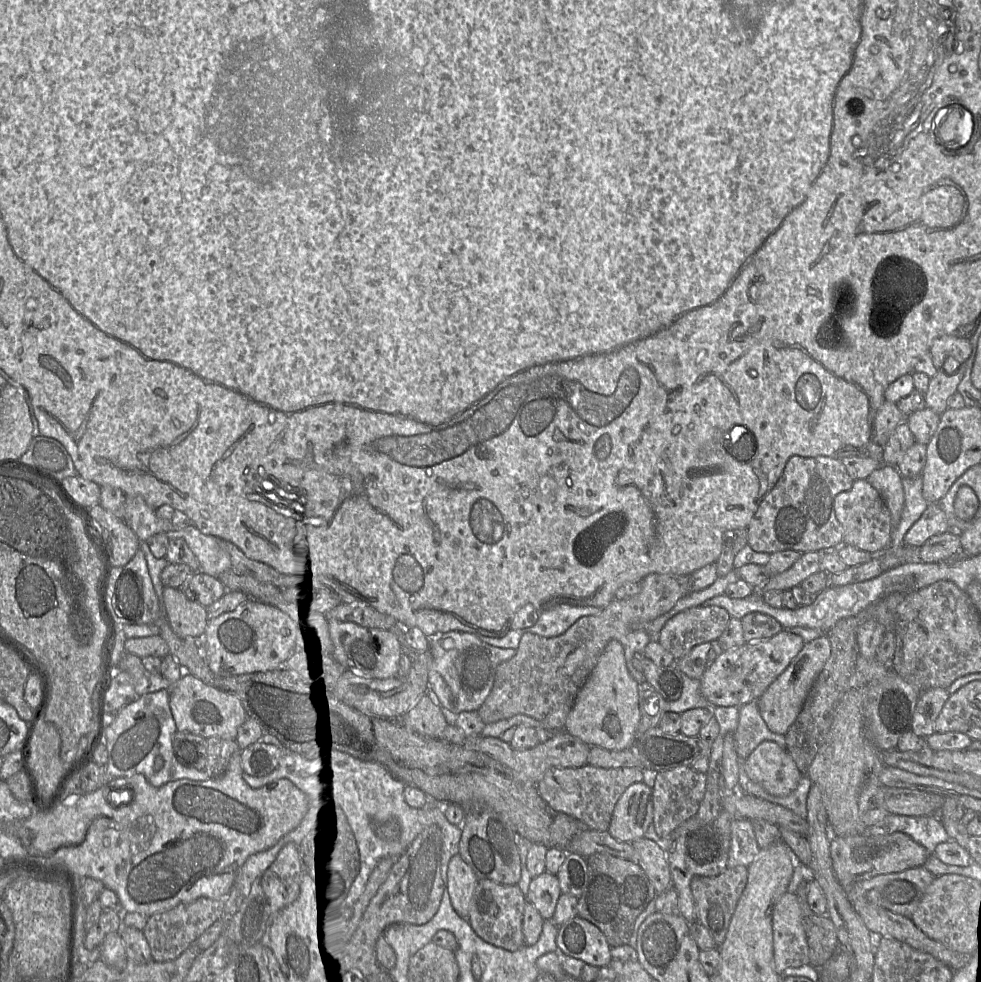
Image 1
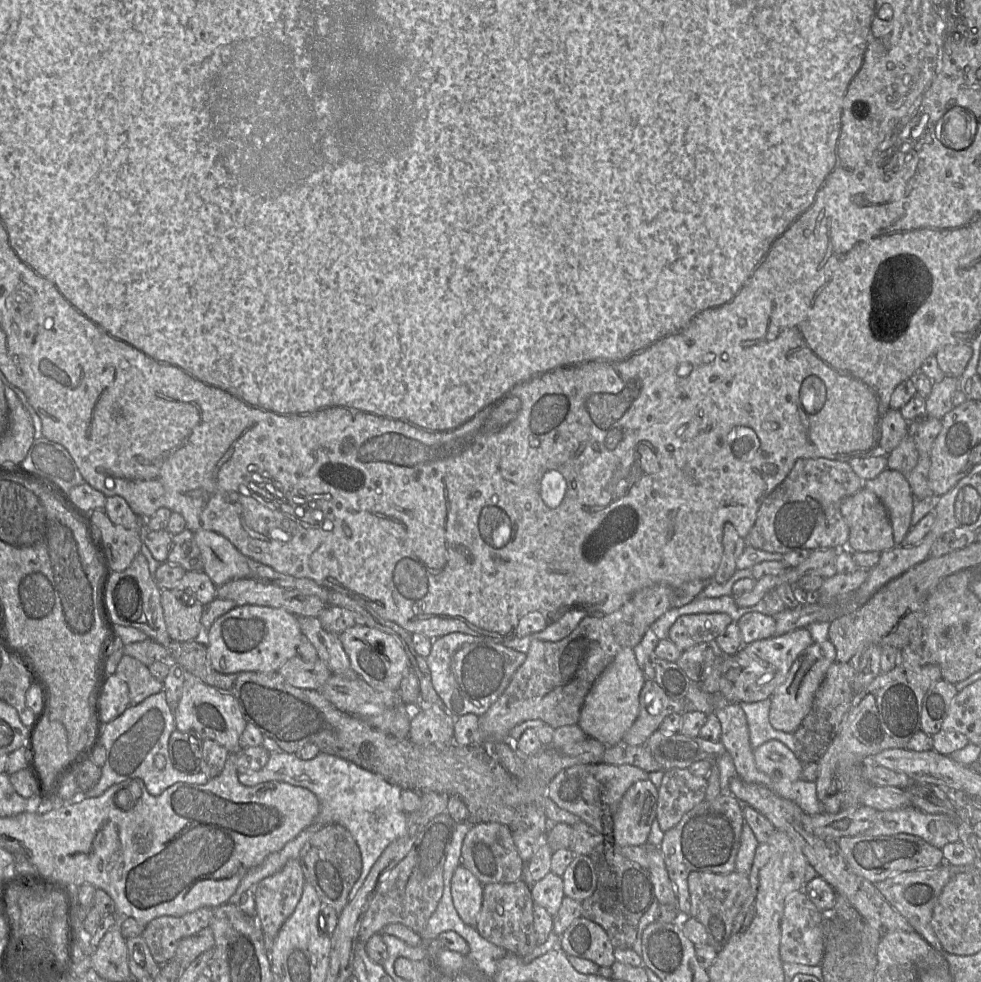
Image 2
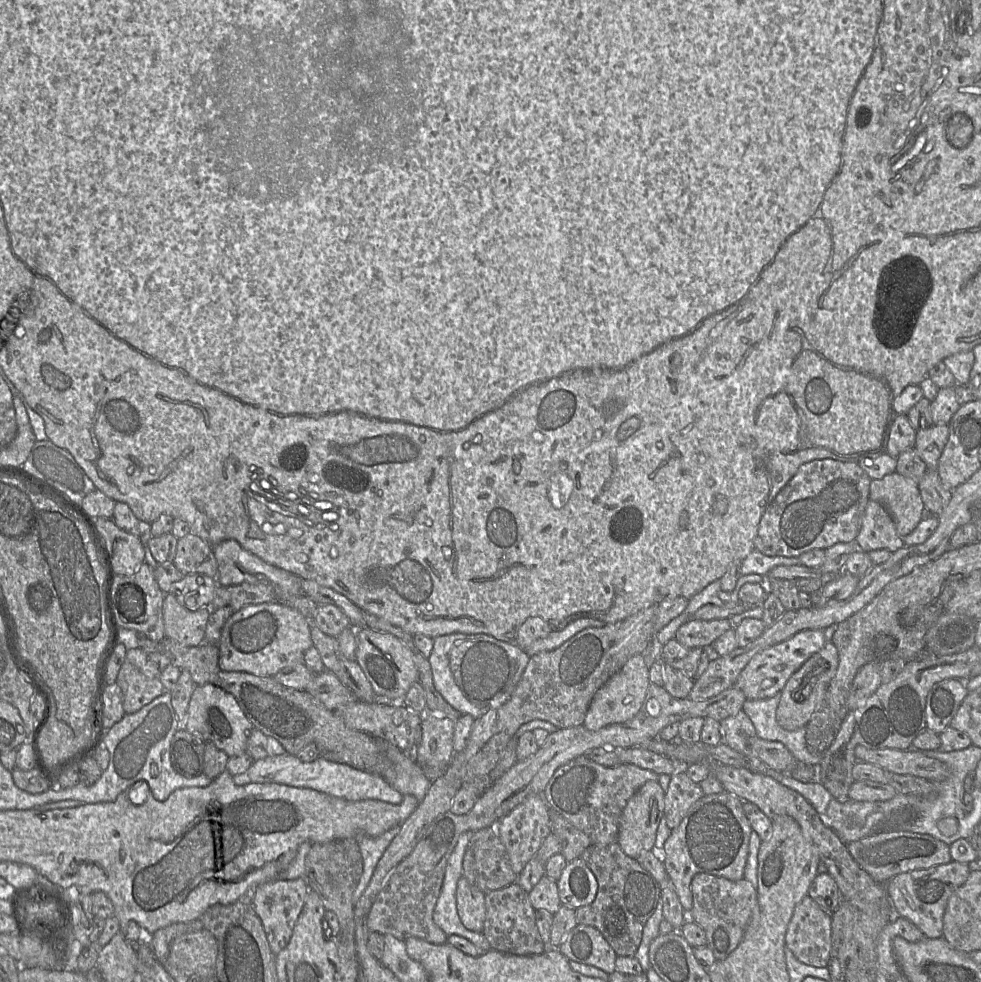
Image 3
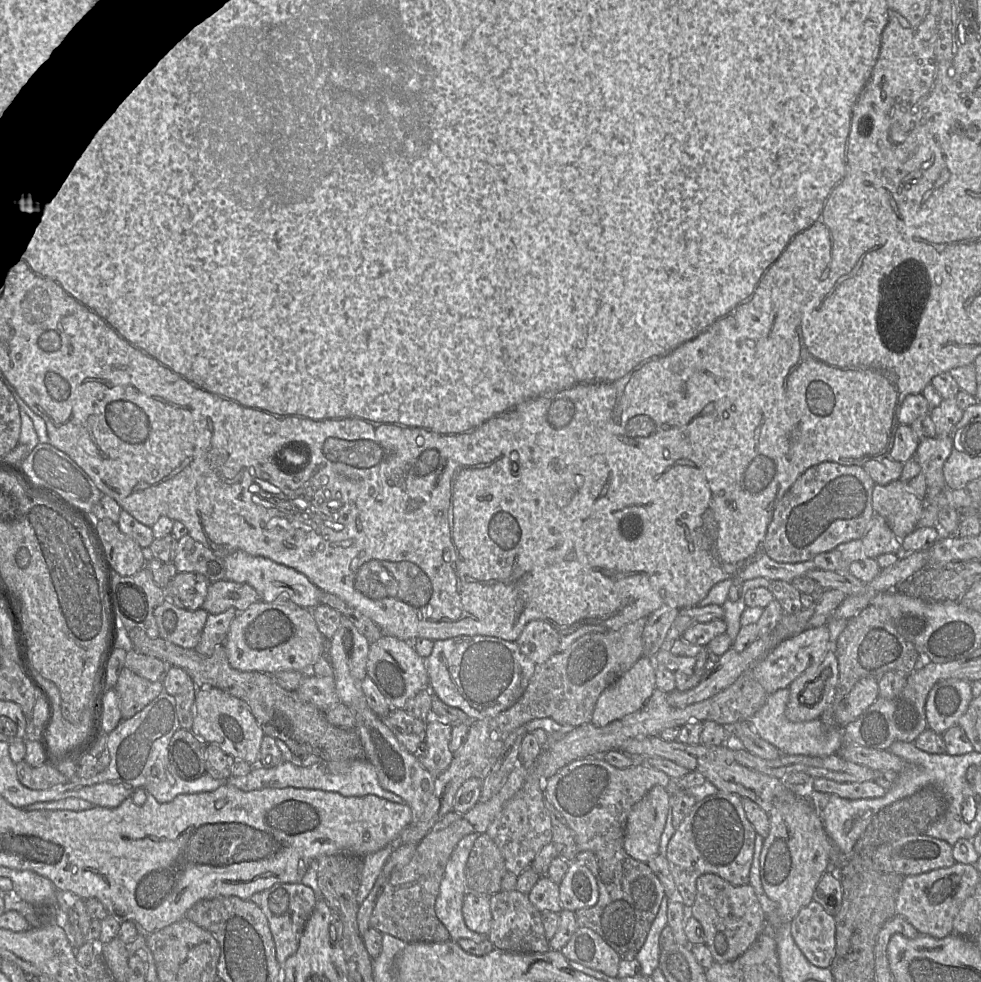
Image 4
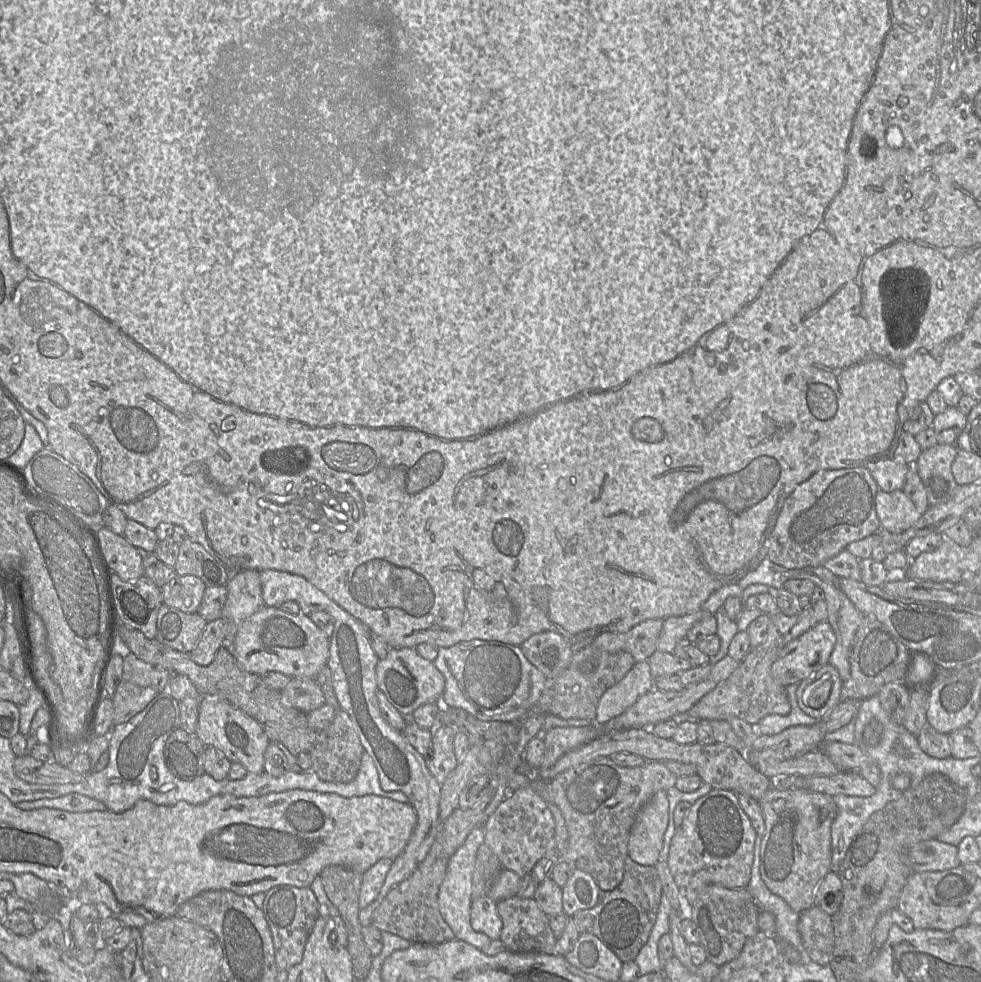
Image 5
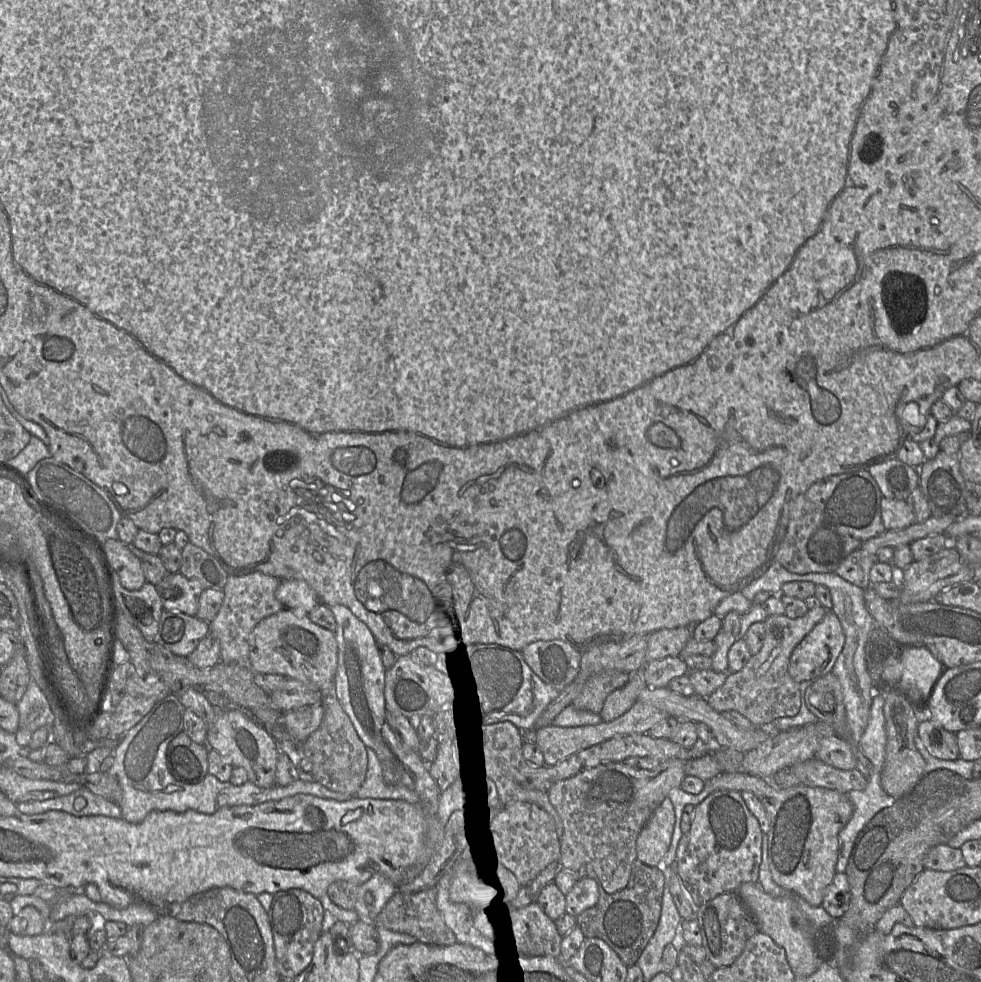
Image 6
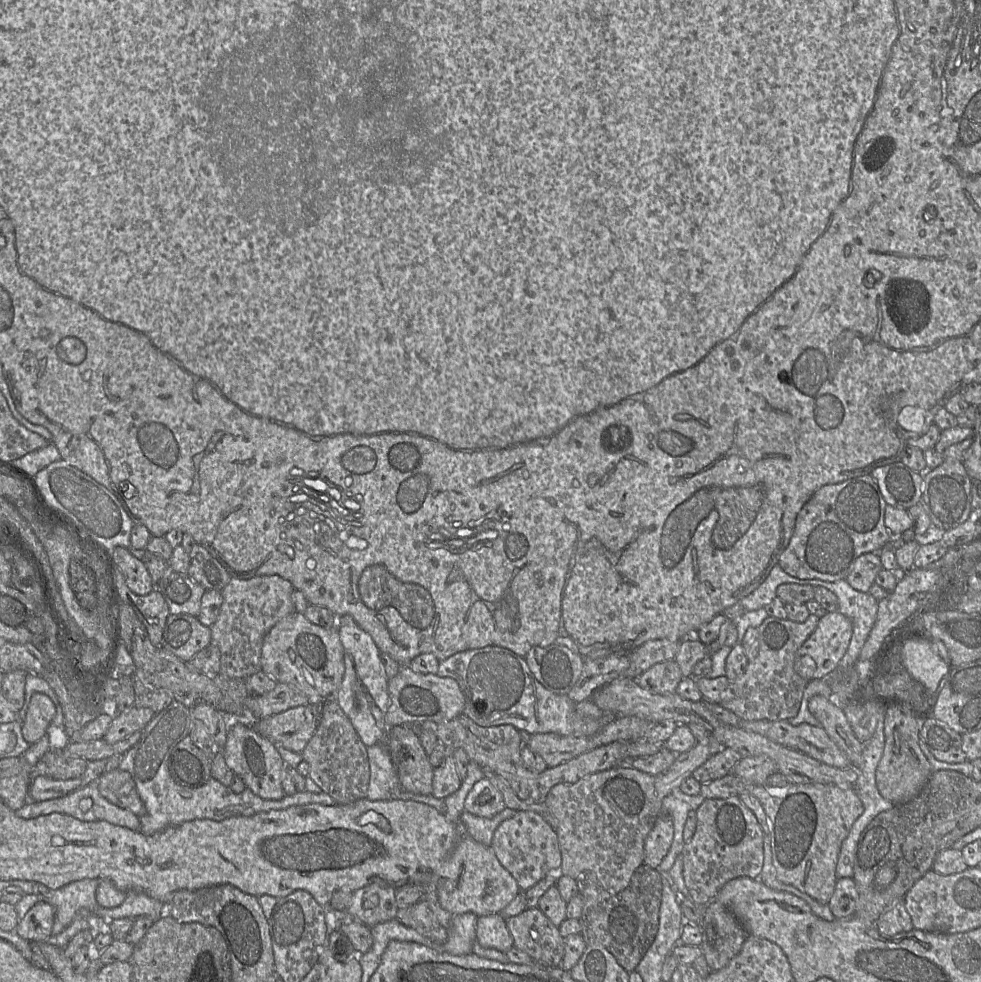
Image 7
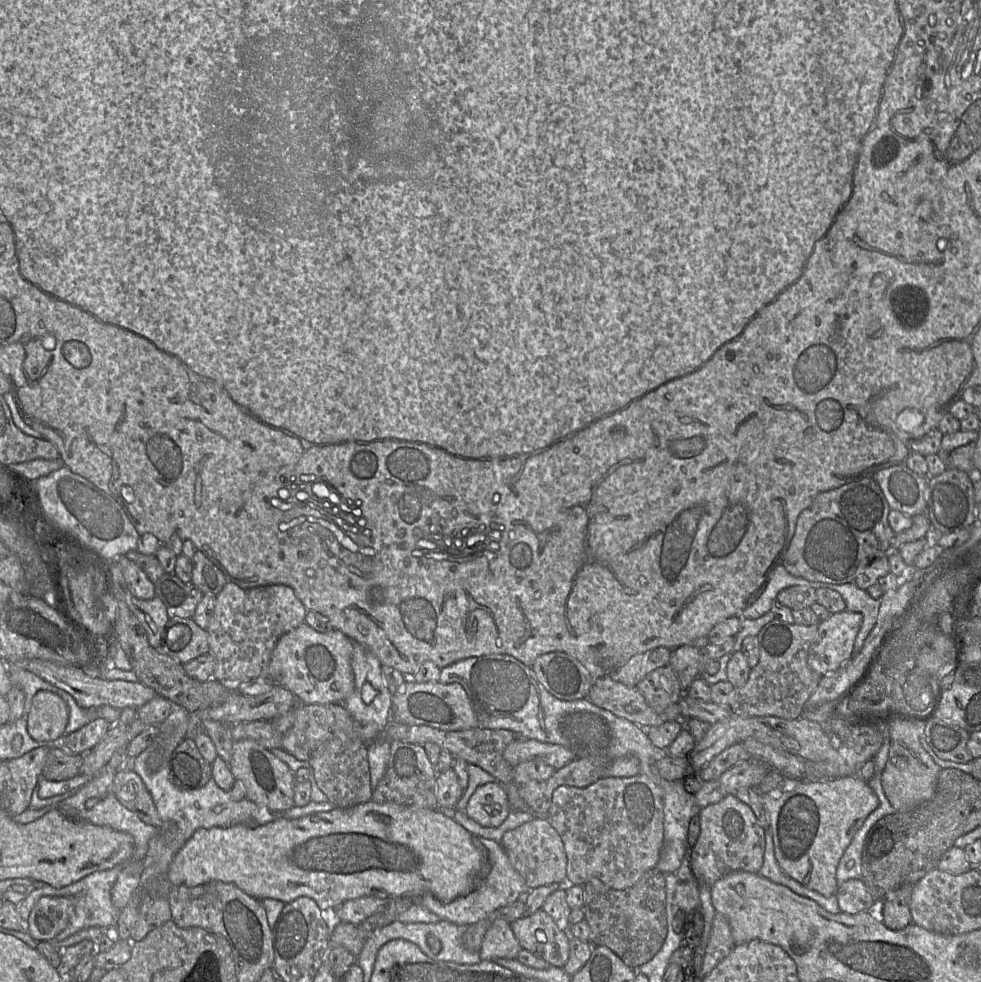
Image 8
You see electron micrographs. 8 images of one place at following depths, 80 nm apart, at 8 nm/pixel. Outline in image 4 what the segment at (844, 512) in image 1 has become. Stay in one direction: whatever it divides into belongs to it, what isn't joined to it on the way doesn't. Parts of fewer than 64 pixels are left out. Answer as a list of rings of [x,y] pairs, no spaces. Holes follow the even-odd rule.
[[[875,513],[869,523],[868,530],[861,538],[866,557],[876,559],[879,555],[903,553],[902,541],[896,537],[886,520]]]

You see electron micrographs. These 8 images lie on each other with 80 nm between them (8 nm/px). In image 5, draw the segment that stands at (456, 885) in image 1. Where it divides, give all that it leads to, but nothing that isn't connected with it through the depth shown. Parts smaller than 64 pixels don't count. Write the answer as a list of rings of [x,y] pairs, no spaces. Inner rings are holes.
[[[481,896],[472,900],[470,911],[472,928],[484,933],[491,940],[498,940],[503,922],[497,911],[497,903],[489,896]]]

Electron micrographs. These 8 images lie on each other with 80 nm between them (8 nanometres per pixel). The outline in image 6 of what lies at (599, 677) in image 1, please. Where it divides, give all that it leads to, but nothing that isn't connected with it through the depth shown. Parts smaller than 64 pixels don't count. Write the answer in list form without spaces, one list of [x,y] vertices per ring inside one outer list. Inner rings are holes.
[[[643,670],[629,674],[630,677],[625,686],[616,689],[606,698],[599,713],[602,722],[610,722],[626,713],[637,702],[639,693],[647,687]]]

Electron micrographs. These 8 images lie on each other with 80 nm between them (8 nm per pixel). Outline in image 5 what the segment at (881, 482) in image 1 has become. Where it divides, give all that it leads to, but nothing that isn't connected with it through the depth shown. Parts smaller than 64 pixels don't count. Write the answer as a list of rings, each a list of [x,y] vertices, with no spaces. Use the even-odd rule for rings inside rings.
[[[878,489],[875,497],[875,508],[882,529],[895,534],[908,530],[922,516],[903,490],[885,492]]]

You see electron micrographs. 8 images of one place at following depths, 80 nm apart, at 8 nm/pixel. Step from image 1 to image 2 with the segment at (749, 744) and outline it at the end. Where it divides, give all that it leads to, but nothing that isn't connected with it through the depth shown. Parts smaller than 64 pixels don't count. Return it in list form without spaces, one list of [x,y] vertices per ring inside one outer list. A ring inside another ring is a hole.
[[[770,698],[752,703],[742,702],[739,705],[746,715],[750,744],[753,749],[769,740],[778,740],[791,751],[796,752],[796,739],[793,733],[776,730],[769,722]]]

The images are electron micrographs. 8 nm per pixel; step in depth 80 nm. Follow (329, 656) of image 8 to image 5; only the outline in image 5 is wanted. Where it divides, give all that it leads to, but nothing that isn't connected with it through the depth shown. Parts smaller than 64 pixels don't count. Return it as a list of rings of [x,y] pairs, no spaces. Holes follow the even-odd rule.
[[[264,605],[244,619],[229,643],[230,650],[241,669],[263,675],[281,672],[289,677],[315,679],[329,659],[329,637],[301,610],[292,614],[280,606]]]

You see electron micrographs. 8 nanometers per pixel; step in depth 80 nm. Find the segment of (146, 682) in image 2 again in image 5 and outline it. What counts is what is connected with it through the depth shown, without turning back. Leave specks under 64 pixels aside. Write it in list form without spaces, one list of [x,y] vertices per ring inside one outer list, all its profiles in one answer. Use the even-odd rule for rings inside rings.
[[[122,680],[116,688],[113,701],[113,726],[126,723],[140,713],[159,692],[152,687],[140,687]]]

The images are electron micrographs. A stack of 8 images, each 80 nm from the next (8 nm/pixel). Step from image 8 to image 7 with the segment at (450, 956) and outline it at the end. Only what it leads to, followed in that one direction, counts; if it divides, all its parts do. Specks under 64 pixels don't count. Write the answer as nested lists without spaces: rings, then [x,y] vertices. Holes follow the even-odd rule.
[[[471,912],[452,915],[451,924],[447,930],[448,939],[443,944],[433,945],[433,949],[452,955],[472,953],[476,940],[476,923],[478,916]]]

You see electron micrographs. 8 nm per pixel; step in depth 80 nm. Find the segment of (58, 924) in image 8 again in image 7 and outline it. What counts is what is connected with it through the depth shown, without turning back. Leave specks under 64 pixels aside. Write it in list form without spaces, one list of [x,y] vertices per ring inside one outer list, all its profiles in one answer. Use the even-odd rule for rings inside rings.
[[[40,902],[30,908],[19,920],[15,932],[31,943],[46,942],[52,935],[55,909],[47,902]]]

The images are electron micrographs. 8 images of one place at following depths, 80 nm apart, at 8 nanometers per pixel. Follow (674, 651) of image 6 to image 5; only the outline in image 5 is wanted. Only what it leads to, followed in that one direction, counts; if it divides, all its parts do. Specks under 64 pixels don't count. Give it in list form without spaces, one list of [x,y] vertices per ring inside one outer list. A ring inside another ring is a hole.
[[[705,609],[683,616],[673,616],[664,620],[663,627],[658,637],[657,650],[661,652],[674,652],[677,644],[686,639],[689,630],[698,622],[711,616]]]

